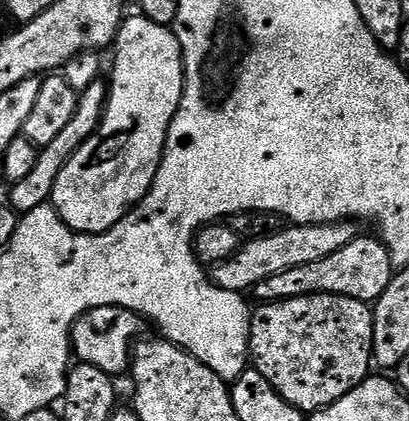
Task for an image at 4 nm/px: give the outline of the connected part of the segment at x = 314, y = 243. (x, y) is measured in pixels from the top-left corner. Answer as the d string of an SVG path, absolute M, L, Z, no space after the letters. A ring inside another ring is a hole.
M354 221L330 222L329 224L294 224L284 225L273 236L261 236L244 241L238 252L229 256L229 260L217 263L210 271L209 277L220 291L228 290L228 295L239 296L242 290L254 291L261 280L269 276L277 276L277 272L285 272L289 268L301 268L301 264L313 264L316 260L325 260L333 252L345 248L354 238L360 237Z

